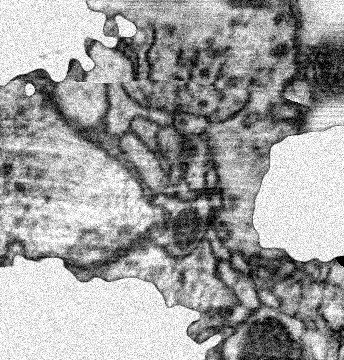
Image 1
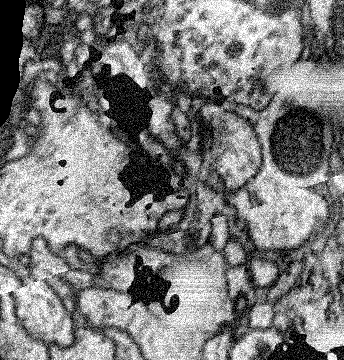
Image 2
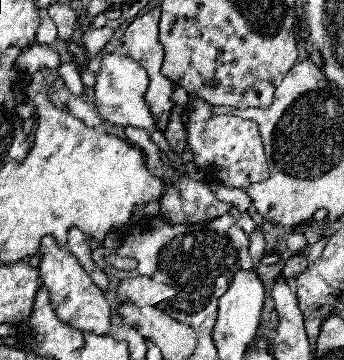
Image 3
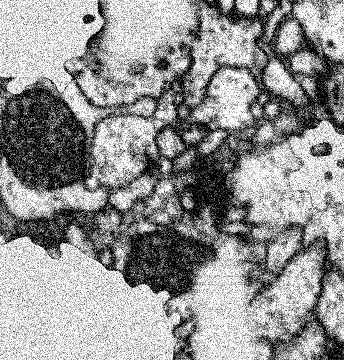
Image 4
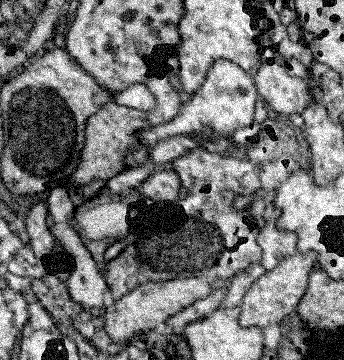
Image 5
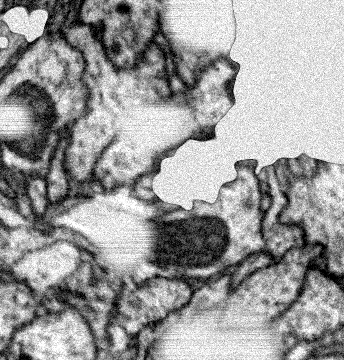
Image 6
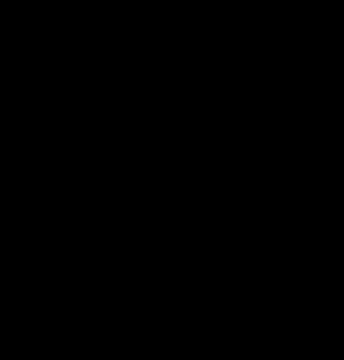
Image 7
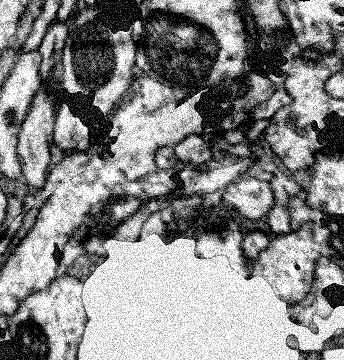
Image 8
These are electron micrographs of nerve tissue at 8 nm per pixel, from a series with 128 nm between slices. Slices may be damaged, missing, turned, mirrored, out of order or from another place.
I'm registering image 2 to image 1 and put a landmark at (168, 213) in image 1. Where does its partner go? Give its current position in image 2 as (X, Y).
(199, 209)

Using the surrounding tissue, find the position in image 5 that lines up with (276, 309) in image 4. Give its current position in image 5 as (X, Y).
(272, 300)

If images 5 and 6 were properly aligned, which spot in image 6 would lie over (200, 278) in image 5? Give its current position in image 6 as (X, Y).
(194, 284)

